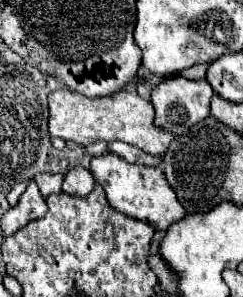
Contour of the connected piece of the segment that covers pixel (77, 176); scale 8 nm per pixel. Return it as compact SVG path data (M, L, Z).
M83 167L71 169L63 181L63 191L69 195L75 195L75 197L89 195L93 191L93 187L95 187L93 175L89 169L83 169Z

